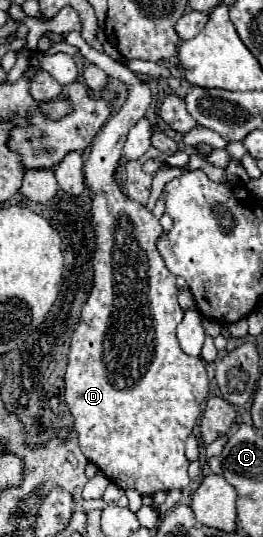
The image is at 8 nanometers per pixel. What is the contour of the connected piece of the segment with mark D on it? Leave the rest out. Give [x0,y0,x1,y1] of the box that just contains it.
[65,31,209,495]

